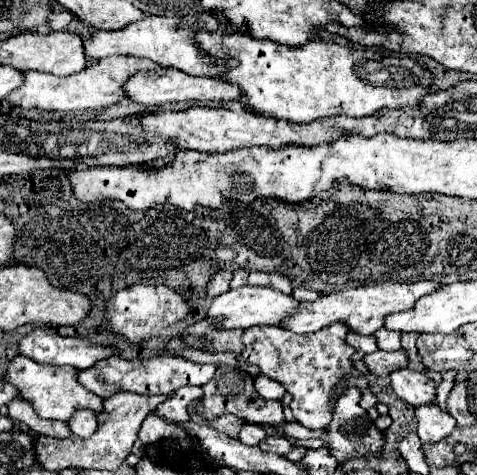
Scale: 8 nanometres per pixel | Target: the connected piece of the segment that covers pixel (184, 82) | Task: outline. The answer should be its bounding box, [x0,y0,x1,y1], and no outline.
[127,68,241,106]

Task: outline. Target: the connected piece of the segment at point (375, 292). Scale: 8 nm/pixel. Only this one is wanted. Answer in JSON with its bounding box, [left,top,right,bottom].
[281,280,441,336]

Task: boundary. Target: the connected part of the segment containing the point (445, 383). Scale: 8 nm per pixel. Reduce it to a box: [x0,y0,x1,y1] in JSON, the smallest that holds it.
[436,370,457,412]

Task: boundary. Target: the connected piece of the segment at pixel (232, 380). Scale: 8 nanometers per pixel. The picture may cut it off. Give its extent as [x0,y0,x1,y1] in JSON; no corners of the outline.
[201,364,287,426]

